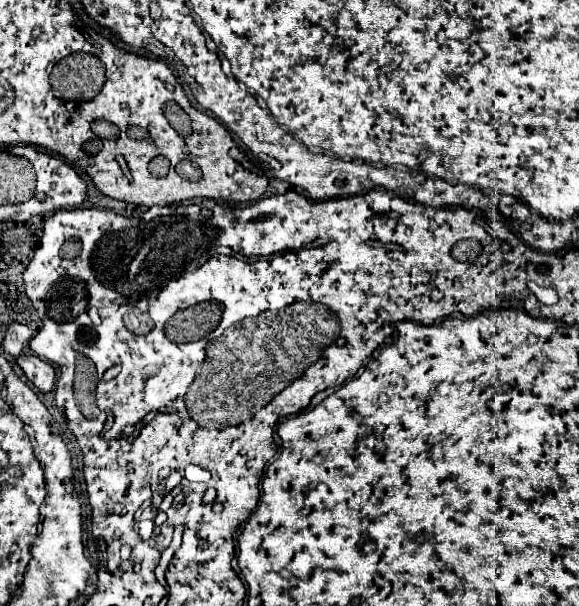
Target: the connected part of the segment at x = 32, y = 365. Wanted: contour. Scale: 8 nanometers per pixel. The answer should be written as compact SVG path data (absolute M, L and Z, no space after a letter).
M22 355L22 357L16 357L16 363L24 371L24 375L42 393L48 393L52 389L54 379L56 379L56 373L54 373L54 367L48 361L40 359L40 357L34 357L34 355Z

